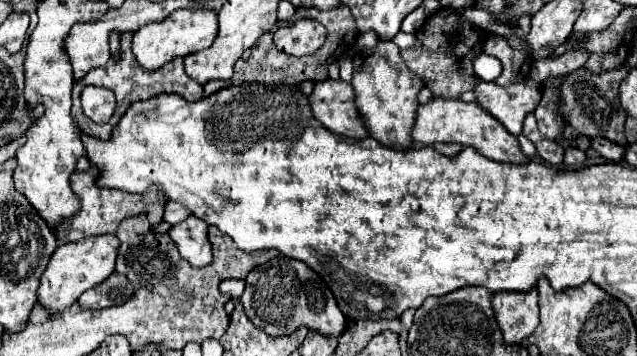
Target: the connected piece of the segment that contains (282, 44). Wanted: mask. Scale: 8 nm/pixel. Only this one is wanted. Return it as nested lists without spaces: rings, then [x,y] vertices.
[[[300,19],[294,25],[282,27],[274,33],[274,45],[276,49],[288,53],[288,55],[310,55],[318,47],[322,47],[326,39],[326,29],[320,21],[314,19]]]

